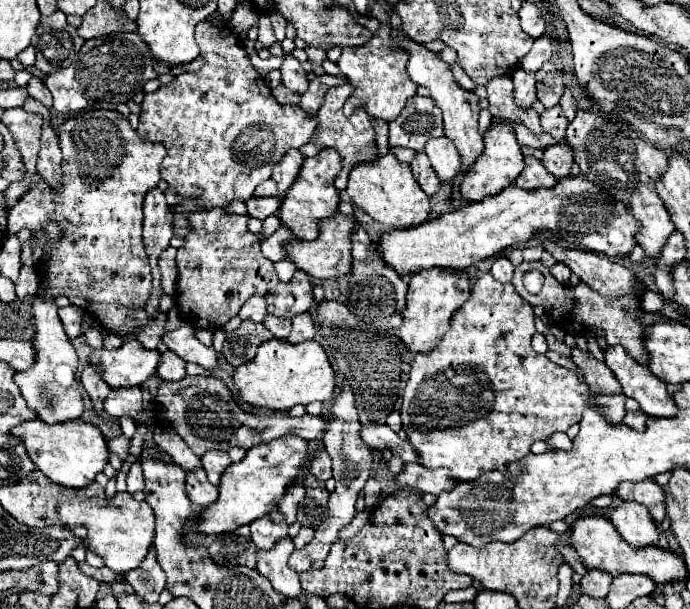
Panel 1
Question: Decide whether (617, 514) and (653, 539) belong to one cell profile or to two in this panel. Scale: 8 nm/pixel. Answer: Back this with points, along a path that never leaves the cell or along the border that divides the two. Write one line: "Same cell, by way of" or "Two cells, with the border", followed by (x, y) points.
Same cell, by way of (630, 527)

